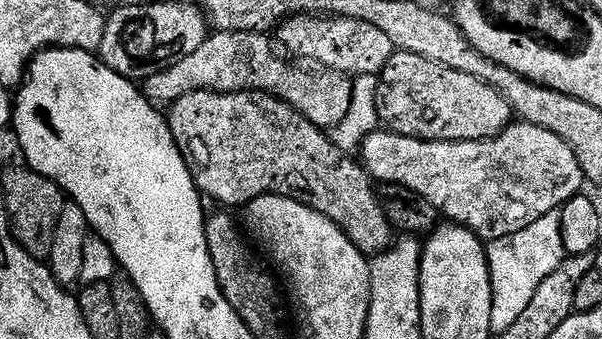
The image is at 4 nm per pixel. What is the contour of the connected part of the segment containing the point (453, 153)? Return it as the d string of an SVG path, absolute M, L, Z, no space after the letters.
M521 120L507 126L495 138L479 142L426 142L422 138L409 138L379 128L363 140L360 161L375 183L402 186L416 192L416 196L424 196L443 219L465 226L487 243L524 232L528 224L536 224L540 216L561 211L564 203L584 190L580 160L576 160L572 148L568 148L556 132L548 132L548 128Z

